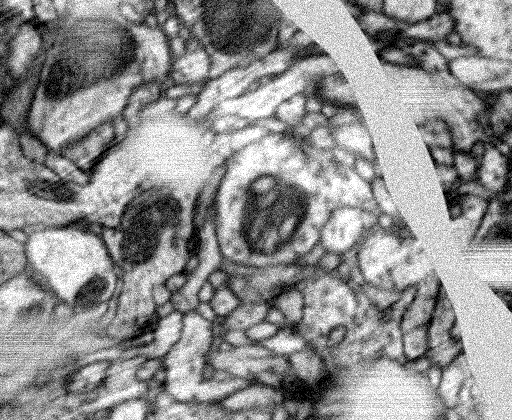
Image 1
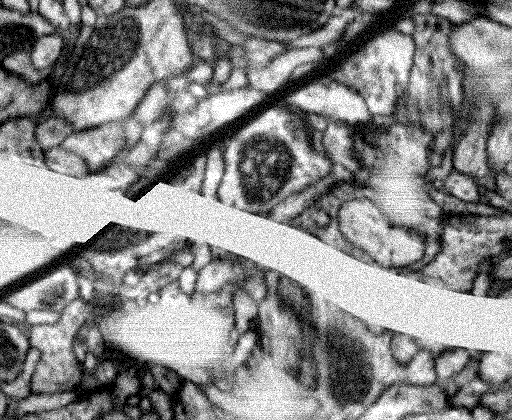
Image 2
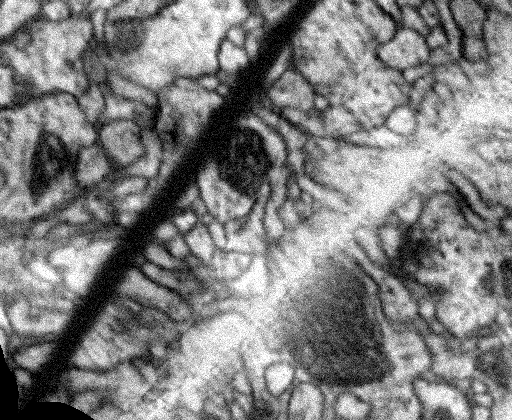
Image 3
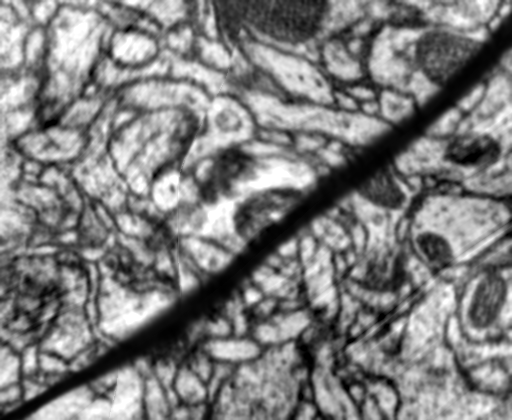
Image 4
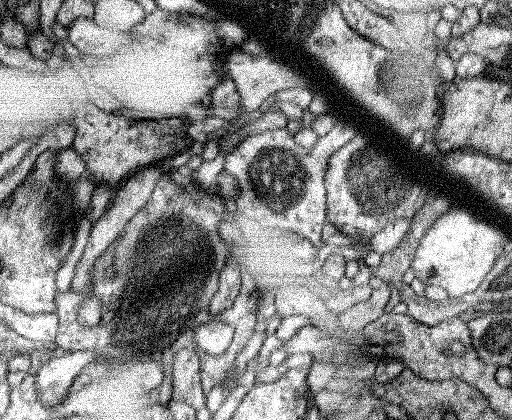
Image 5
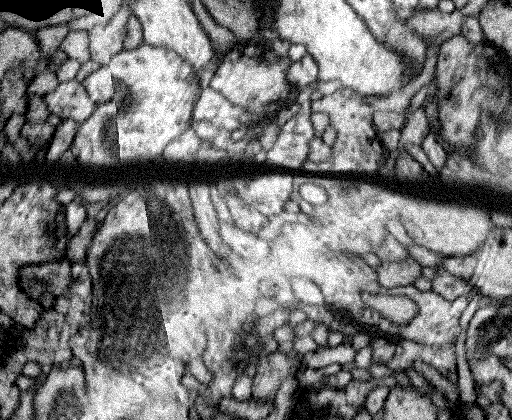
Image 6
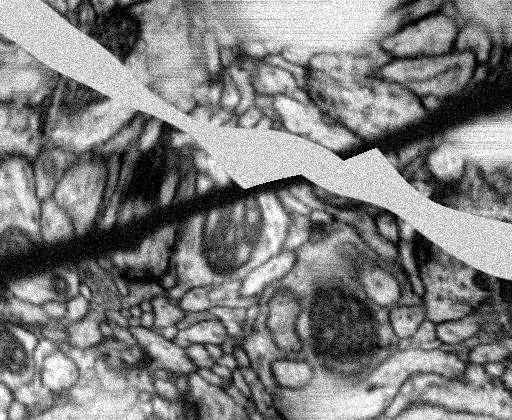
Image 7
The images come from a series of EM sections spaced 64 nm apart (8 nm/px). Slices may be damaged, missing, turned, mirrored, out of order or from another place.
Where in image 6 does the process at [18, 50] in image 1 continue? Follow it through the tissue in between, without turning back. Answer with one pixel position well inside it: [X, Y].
[472, 30]

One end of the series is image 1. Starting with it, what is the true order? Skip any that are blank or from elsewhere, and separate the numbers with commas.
1, 4, 2, 7, 5, 3, 6

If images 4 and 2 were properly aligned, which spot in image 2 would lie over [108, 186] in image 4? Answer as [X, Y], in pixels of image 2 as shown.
[418, 111]

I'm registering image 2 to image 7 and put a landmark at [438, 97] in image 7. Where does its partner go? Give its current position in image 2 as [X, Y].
[416, 17]

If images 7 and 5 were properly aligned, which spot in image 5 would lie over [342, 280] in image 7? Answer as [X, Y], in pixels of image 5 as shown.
[166, 252]

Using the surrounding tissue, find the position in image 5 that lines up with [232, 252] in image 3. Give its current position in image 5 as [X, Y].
[285, 228]

